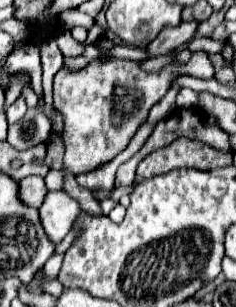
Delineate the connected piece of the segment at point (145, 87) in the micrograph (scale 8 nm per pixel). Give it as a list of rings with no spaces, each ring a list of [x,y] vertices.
[[[192,53],[186,63],[170,63],[160,71],[144,71],[138,63],[126,59],[110,59],[106,63],[94,61],[78,73],[60,69],[54,77],[54,109],[64,119],[64,167],[74,171],[74,175],[80,175],[112,161],[128,147],[134,133],[146,123],[150,109],[166,95],[172,81],[180,75],[212,79],[214,65],[208,53]]]

